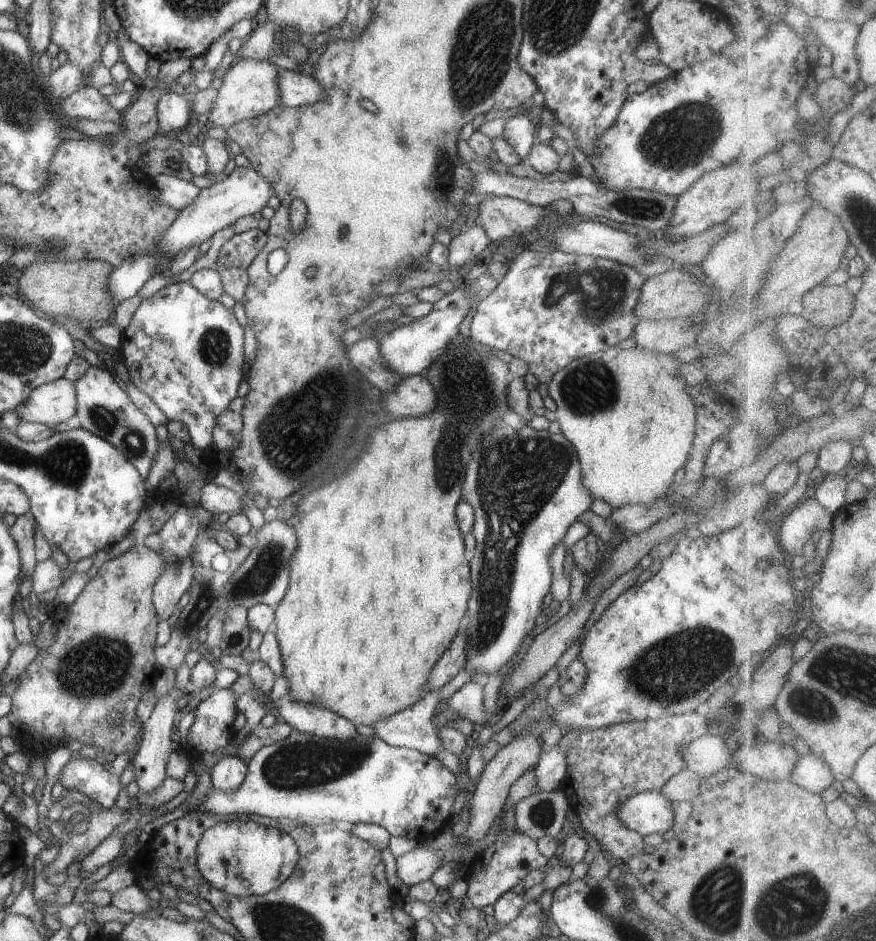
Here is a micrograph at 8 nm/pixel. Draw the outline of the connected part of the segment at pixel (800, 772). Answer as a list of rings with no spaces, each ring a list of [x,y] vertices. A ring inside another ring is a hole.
[[[813,751],[811,754],[802,755],[796,770],[794,770],[794,776],[790,778],[790,781],[796,782],[796,784],[814,793],[828,790],[834,786],[836,780],[830,762]]]

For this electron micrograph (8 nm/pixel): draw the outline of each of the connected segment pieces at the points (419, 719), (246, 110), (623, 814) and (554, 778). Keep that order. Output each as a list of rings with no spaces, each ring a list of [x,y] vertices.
[[[440,689],[428,691],[420,702],[413,704],[403,711],[394,713],[383,721],[375,723],[372,726],[376,732],[375,736],[386,741],[390,746],[406,747],[434,757],[438,752],[443,750],[438,729],[432,722],[433,716],[439,708],[438,704],[441,701]]]
[[[240,58],[224,73],[223,83],[217,92],[217,98],[202,120],[210,120],[217,127],[227,130],[229,126],[244,119],[251,119],[281,104],[279,72],[282,69],[268,59]]]
[[[643,791],[618,804],[620,822],[642,837],[666,833],[674,825],[673,803],[660,791]]]
[[[557,746],[541,753],[538,763],[533,769],[539,792],[556,792],[561,788],[561,782],[566,776],[566,754]]]

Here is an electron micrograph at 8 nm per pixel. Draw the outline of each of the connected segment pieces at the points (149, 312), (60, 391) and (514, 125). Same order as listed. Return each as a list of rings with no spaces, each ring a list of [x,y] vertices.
[[[180,282],[164,287],[154,293],[153,296],[150,296],[148,299],[141,302],[135,310],[129,326],[122,331],[121,343],[118,349],[124,360],[126,368],[128,369],[130,382],[136,386],[138,390],[141,390],[144,394],[147,394],[156,403],[156,406],[164,412],[169,420],[178,420],[182,422],[182,424],[186,426],[185,432],[191,440],[191,445],[194,448],[204,450],[206,442],[209,442],[212,439],[212,430],[214,428],[217,416],[228,409],[228,404],[230,404],[230,401],[237,397],[236,391],[238,390],[240,380],[246,378],[243,349],[244,333],[245,330],[236,320],[234,313],[227,310],[222,303],[206,298],[203,294],[200,294],[200,291],[196,290],[196,287],[190,282]]]
[[[62,377],[54,382],[49,382],[36,387],[30,393],[30,396],[28,396],[26,402],[24,404],[19,404],[15,411],[25,423],[42,423],[46,426],[53,427],[58,423],[72,418],[72,416],[76,414],[76,407],[76,387],[73,385],[72,381]]]
[[[515,114],[505,120],[502,137],[518,153],[522,162],[525,162],[536,143],[537,130],[538,123],[530,120],[526,114]]]

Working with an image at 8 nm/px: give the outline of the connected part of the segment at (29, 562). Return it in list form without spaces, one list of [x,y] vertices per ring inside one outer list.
[[[27,512],[18,517],[14,525],[10,528],[10,533],[18,546],[20,561],[22,562],[22,574],[20,579],[23,581],[33,575],[38,561],[35,556],[34,527],[36,525],[32,512]]]

